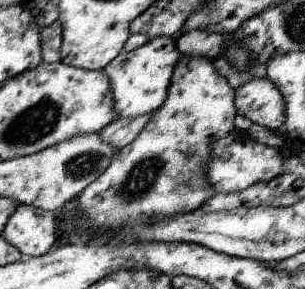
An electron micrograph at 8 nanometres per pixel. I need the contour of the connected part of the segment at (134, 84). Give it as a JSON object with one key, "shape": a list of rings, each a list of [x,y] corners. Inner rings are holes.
{"shape":[[[156,36],[129,52],[119,53],[103,72],[109,79],[116,118],[133,118],[152,114],[166,99],[167,89],[175,65],[181,55],[176,44],[168,36]]]}

